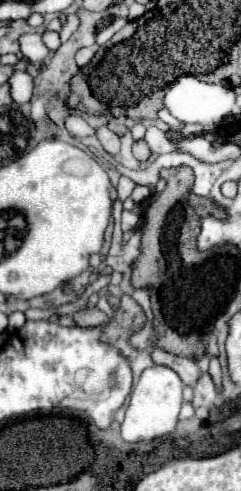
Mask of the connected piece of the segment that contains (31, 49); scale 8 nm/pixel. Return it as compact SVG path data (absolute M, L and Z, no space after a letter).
M31 32L31 34L23 34L19 38L19 46L21 46L21 54L29 60L39 60L43 62L49 54L49 48L43 44L41 34L39 32Z

